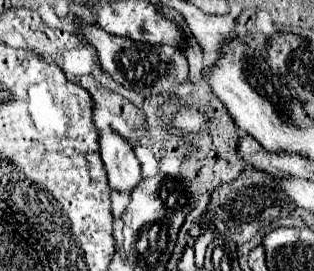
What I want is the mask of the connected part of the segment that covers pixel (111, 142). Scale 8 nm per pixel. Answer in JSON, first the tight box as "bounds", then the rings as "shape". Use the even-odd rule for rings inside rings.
{"bounds":[100,133,142,191],"shape":[[[100,133],[100,155],[114,191],[130,191],[142,179],[140,163],[132,147],[116,133]]]}

